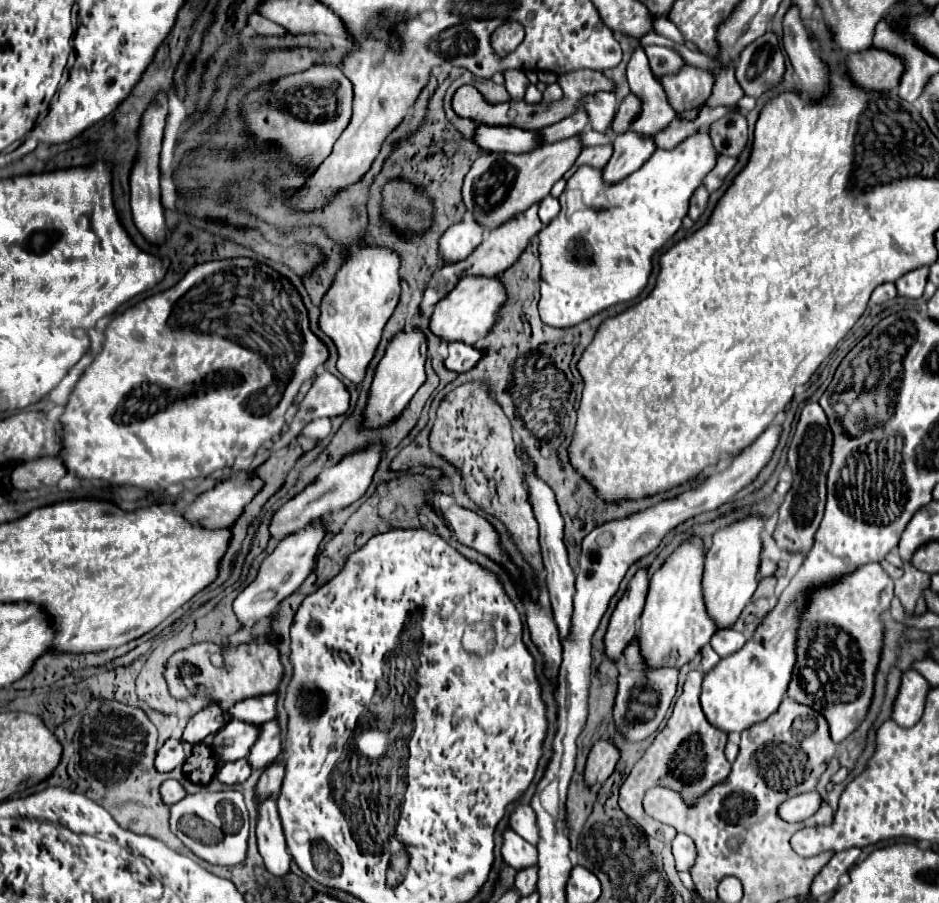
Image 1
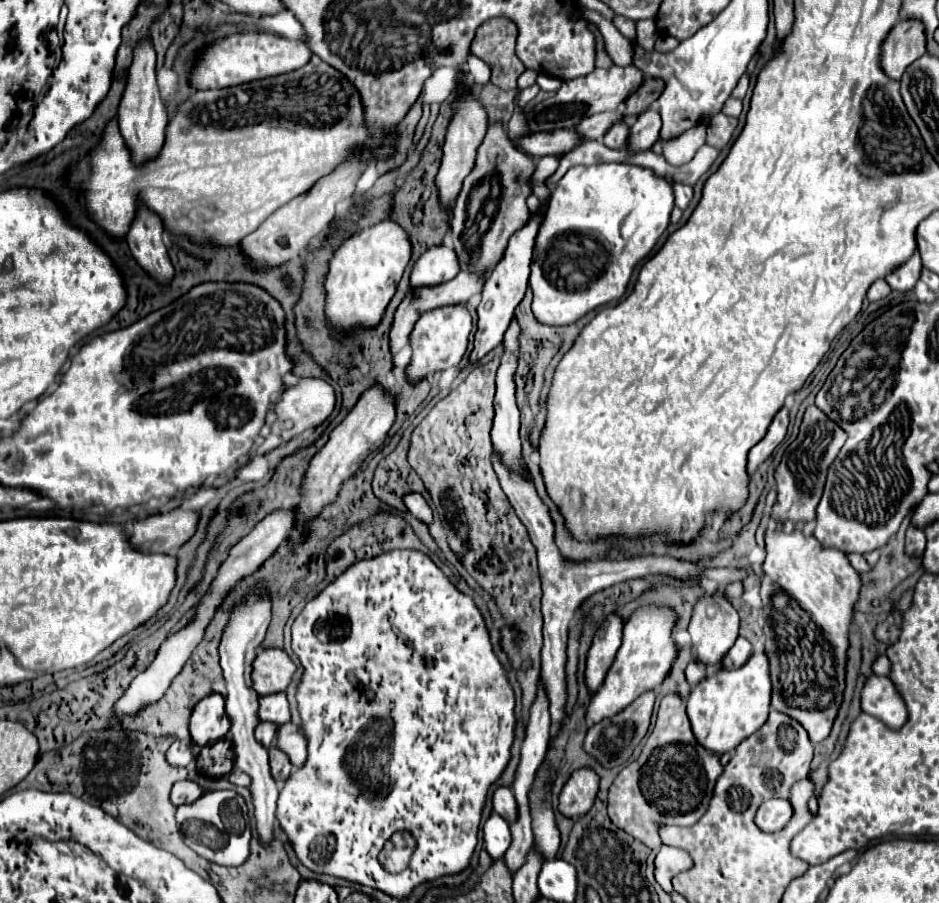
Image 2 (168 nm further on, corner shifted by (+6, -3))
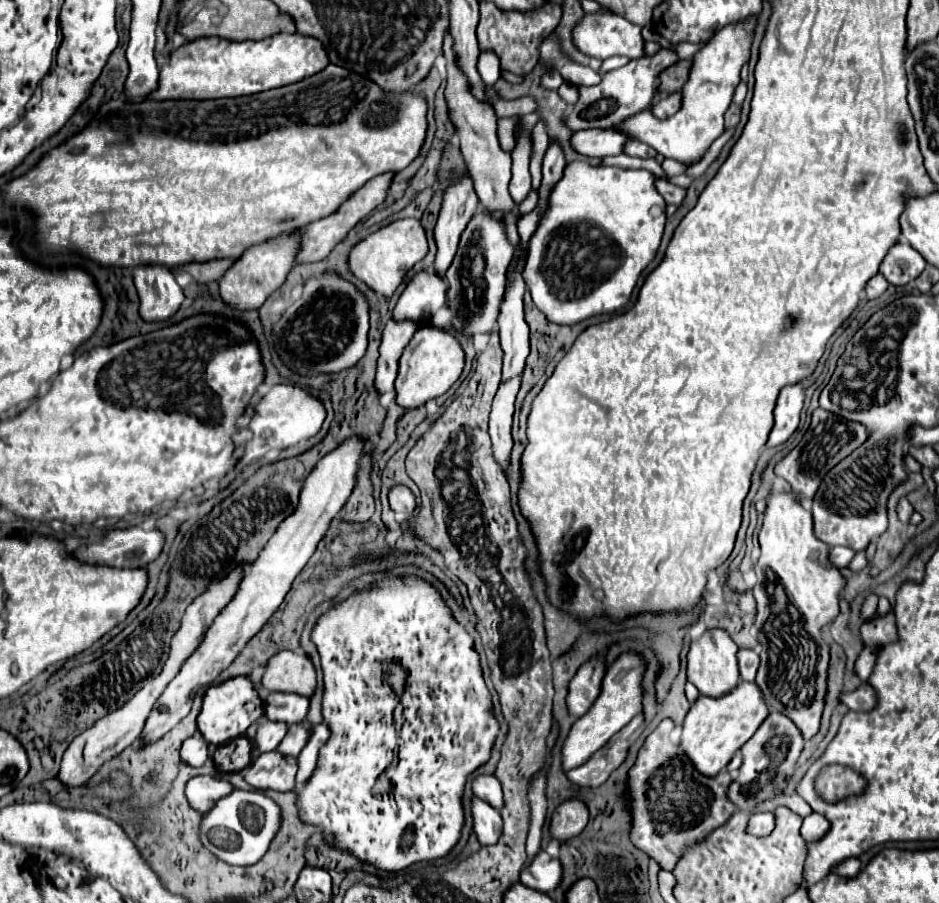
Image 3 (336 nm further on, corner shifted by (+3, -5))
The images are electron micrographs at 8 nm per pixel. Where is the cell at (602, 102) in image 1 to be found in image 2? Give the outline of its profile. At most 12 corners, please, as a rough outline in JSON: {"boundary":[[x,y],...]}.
{"boundary":[[613,122],[603,136],[609,148],[623,148],[629,126]]}

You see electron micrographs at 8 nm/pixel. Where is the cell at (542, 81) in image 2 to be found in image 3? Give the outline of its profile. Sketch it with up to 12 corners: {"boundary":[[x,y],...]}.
{"boundary":[[562,84],[560,96],[574,106],[578,102],[578,88]]}

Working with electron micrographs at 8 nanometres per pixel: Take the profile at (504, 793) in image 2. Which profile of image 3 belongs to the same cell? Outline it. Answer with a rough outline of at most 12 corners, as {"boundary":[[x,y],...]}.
{"boundary":[[492,774],[472,782],[474,796],[502,808],[502,786]]}

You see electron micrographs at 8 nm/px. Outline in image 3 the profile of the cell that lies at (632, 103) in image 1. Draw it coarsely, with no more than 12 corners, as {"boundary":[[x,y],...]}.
{"boundary":[[678,60],[660,74],[660,92],[678,92],[692,62]]}

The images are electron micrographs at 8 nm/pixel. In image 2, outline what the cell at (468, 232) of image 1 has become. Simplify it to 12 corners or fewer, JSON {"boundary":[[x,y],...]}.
{"boundary":[[431,246],[415,262],[411,286],[441,284],[459,274],[455,250]]}

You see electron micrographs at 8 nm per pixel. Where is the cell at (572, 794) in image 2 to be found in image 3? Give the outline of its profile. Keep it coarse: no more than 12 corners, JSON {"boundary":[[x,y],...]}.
{"boundary":[[566,800],[554,810],[550,836],[566,842],[588,822],[580,800]]}

